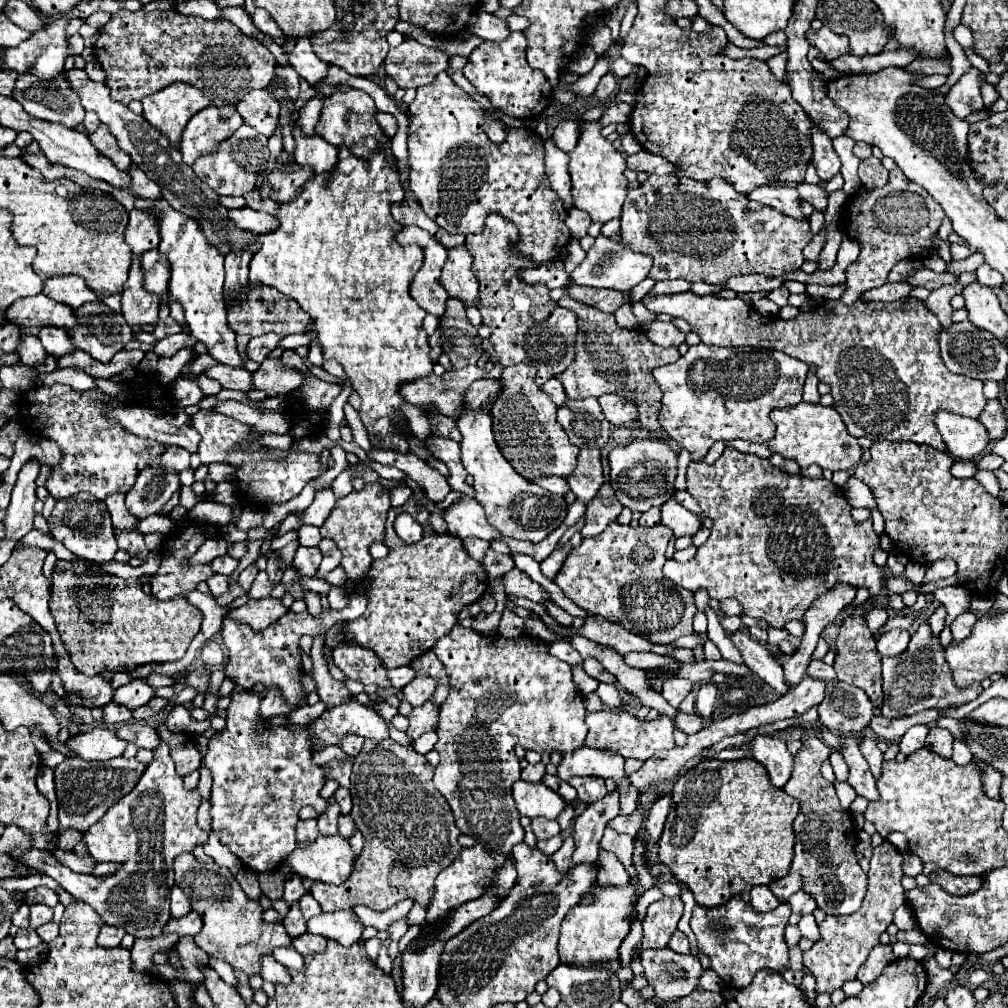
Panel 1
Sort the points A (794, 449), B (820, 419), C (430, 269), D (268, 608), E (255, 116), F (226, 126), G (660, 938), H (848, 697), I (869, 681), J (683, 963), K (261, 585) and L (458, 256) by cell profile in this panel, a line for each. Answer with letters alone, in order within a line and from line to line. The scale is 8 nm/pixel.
A B
C
D
E
F
G
H
I
J
K
L

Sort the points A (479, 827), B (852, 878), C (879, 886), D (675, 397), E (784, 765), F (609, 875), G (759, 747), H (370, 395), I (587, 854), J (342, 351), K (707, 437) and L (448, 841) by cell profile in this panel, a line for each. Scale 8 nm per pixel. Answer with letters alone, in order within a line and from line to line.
A
B
C
D K
E G
F
H J
I
L

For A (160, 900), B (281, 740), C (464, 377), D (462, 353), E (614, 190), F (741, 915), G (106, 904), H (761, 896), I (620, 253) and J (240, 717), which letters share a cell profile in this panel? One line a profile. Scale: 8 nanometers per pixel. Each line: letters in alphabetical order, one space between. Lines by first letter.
A G
B J
C
D
E
F
H
I

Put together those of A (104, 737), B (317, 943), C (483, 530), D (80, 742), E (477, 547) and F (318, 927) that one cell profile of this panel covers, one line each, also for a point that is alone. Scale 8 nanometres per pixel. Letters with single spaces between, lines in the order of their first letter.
A D
B
C
E
F

